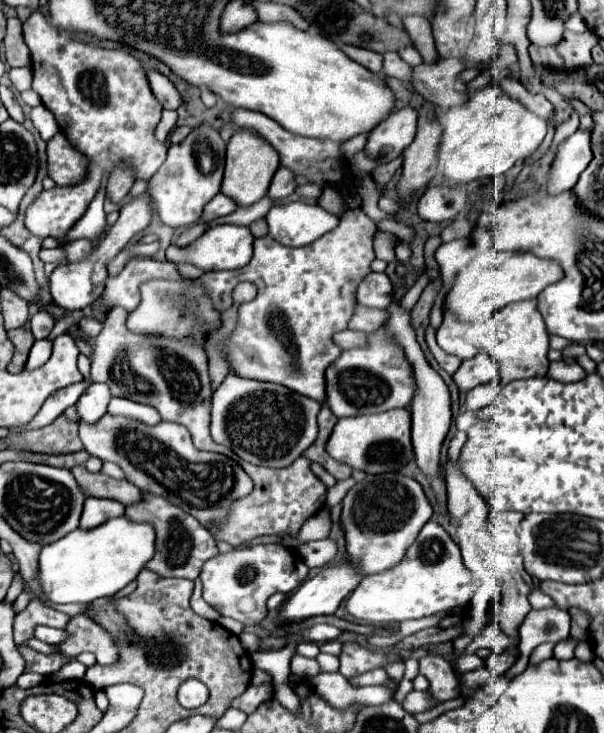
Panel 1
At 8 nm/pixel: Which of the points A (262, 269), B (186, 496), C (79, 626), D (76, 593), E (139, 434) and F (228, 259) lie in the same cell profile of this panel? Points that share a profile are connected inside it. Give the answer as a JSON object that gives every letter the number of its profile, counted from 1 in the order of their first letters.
{"A":1,"B":2,"C":3,"D":4,"E":2,"F":5}

